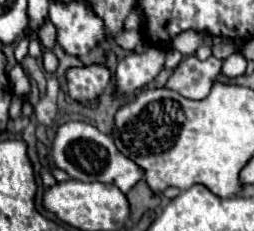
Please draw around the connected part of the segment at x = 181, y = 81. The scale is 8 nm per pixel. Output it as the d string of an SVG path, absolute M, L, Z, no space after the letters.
M209 56L207 60L197 60L197 58L185 58L167 78L165 86L179 92L185 98L191 100L201 100L209 94L209 88L213 80L217 80L221 72L223 60Z

